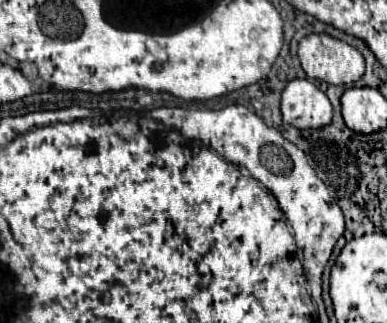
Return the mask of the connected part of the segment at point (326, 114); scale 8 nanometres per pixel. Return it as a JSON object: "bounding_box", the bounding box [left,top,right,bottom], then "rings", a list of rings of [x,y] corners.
{"bounding_box":[281,79,333,129],"rings":[[[293,79],[281,93],[283,121],[297,129],[321,129],[331,123],[333,107],[327,95],[307,79]]]}

